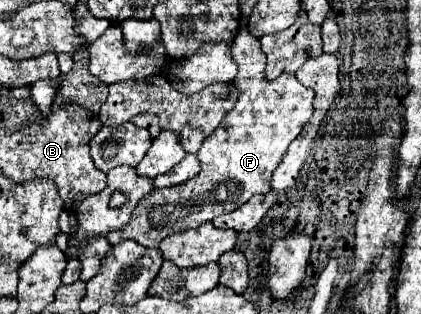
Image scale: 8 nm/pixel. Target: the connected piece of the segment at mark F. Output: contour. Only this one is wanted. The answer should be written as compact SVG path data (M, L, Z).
M245 26L237 32L231 44L231 54L239 66L235 78L239 98L233 110L199 148L199 176L171 188L151 190L139 202L137 210L133 210L129 224L123 230L107 234L111 244L131 238L153 248L159 246L159 242L171 232L183 232L203 222L211 222L215 216L237 210L251 196L271 192L269 180L277 164L313 114L313 90L305 88L295 74L281 74L277 80L269 82L265 78L265 54L259 40L245 32Z

